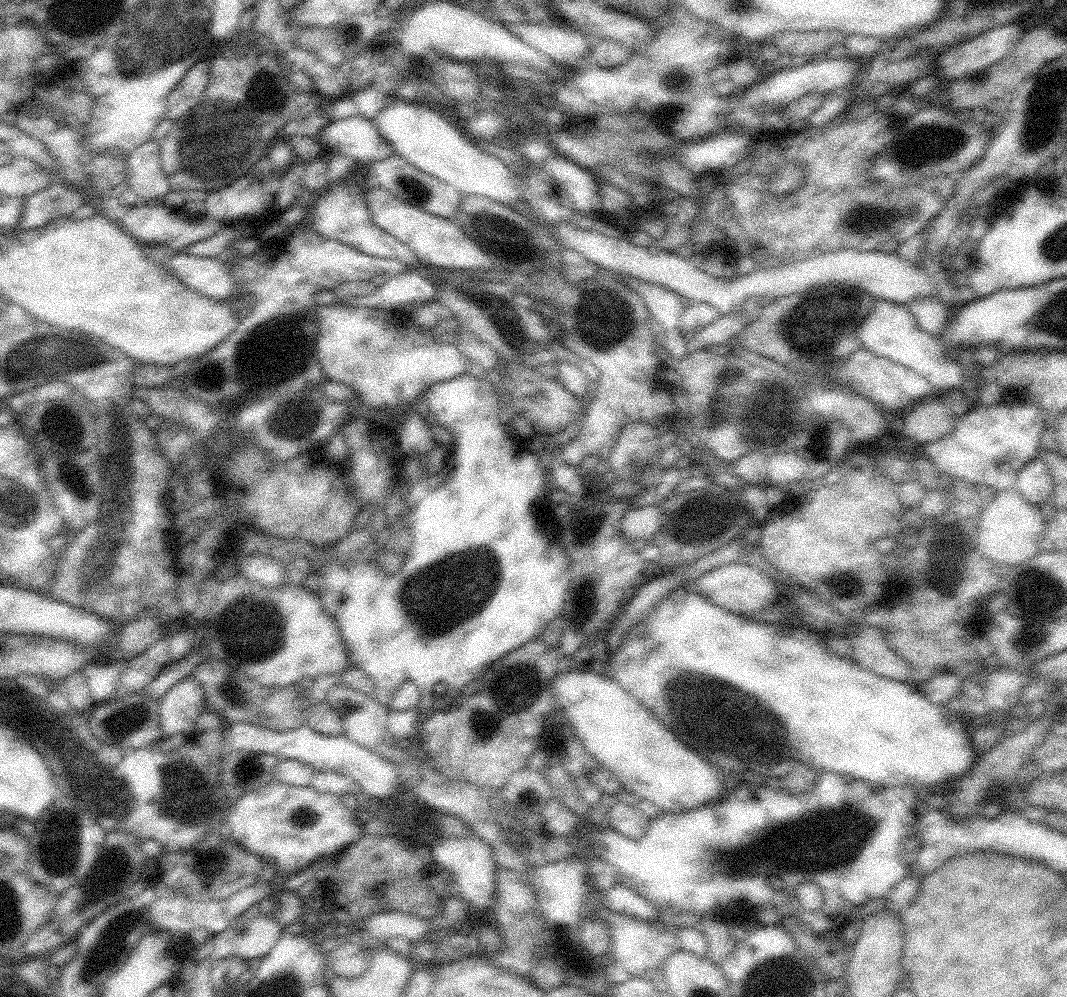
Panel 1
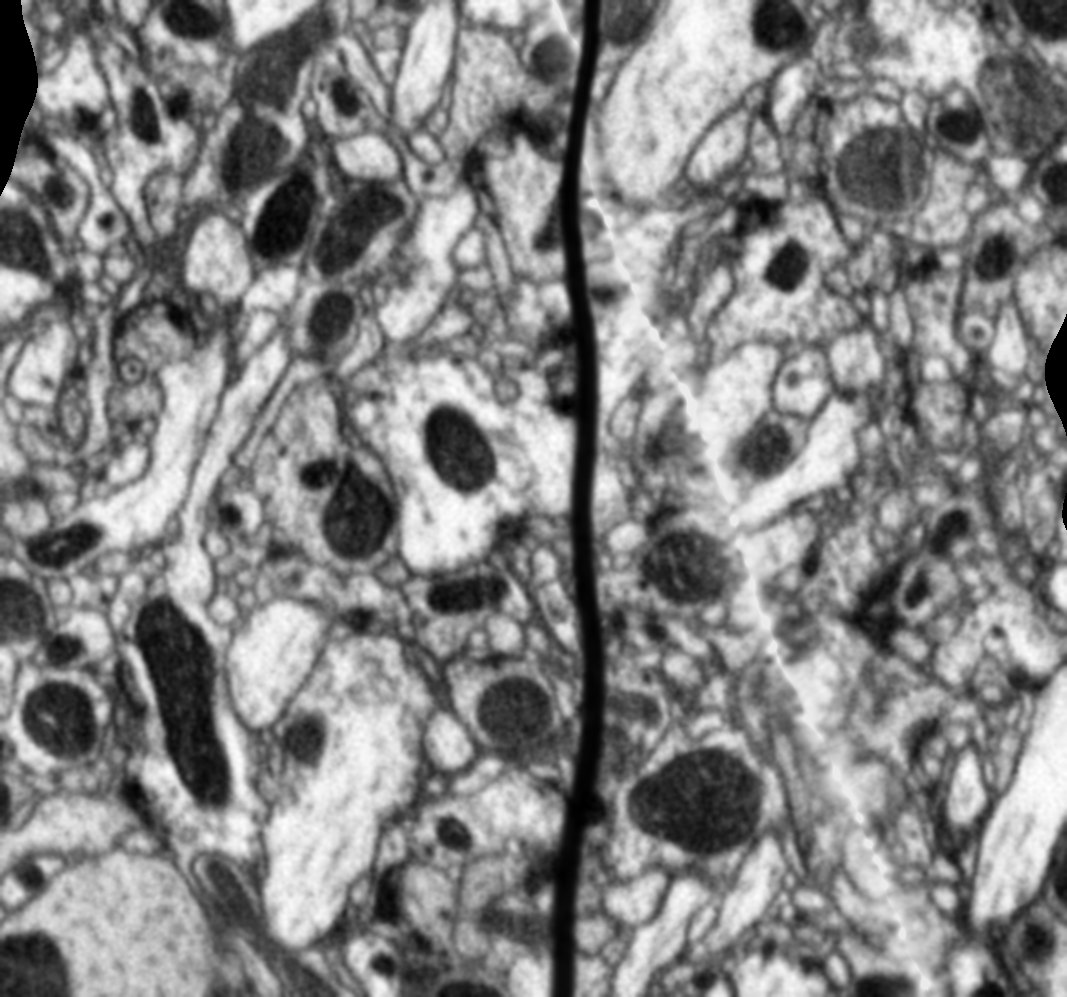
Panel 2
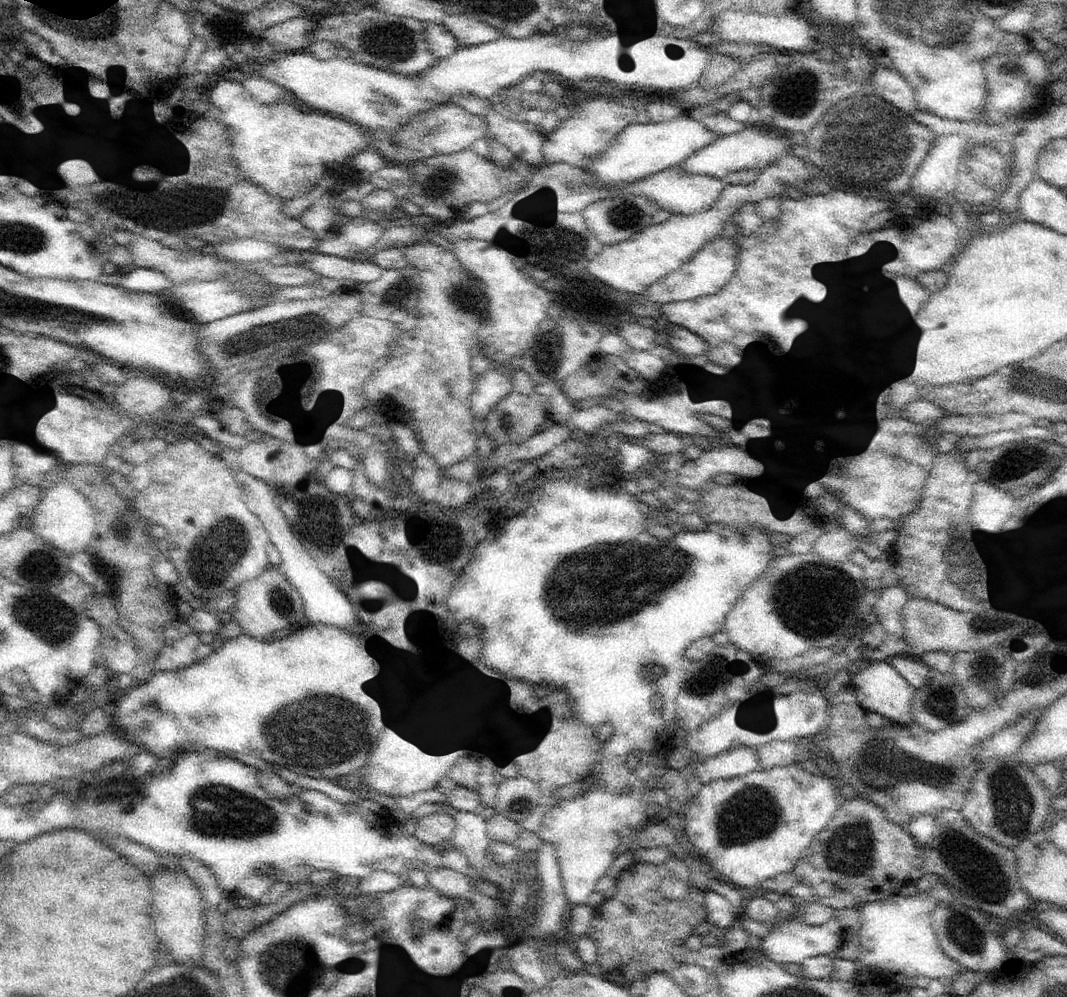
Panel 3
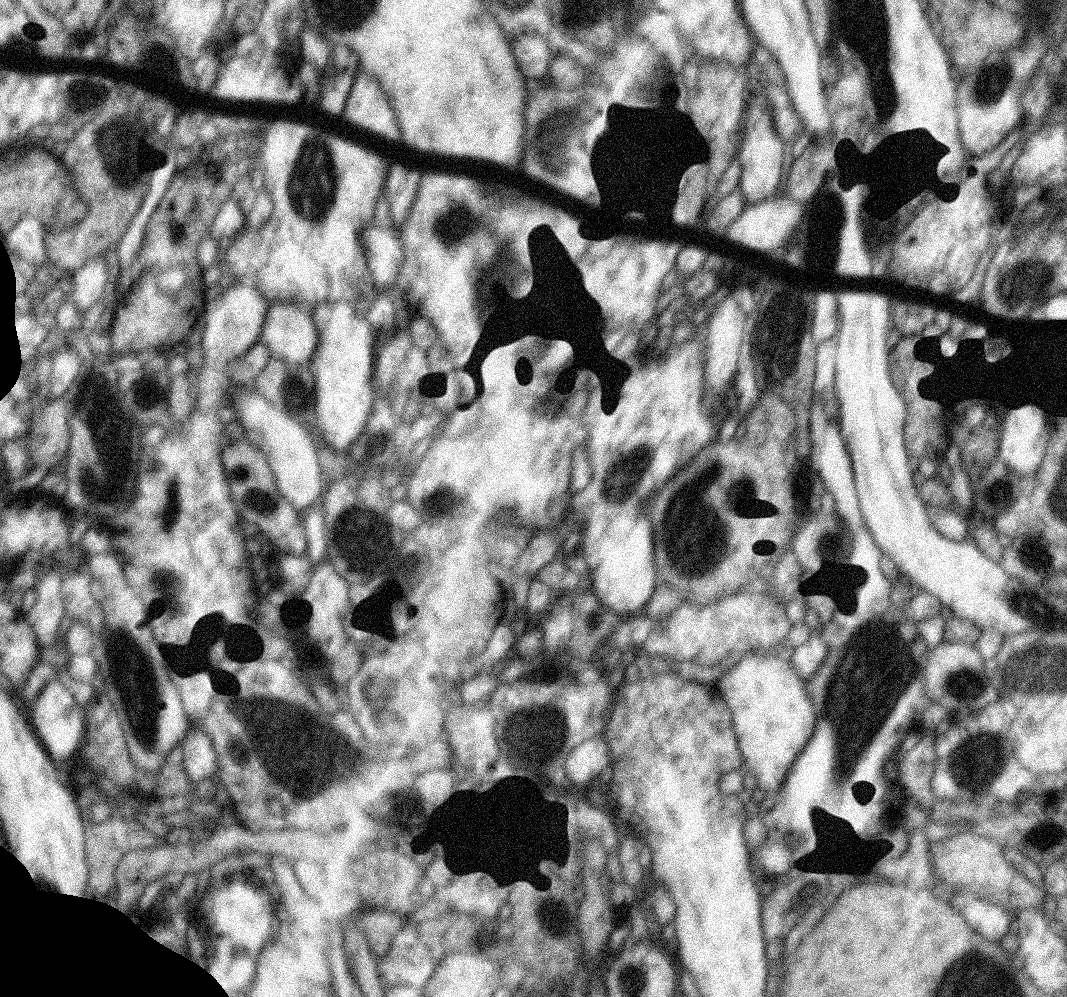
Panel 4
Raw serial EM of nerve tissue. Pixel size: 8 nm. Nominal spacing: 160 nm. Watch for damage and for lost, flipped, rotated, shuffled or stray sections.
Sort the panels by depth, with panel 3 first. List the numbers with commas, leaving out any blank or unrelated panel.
3, 1, 2, 4

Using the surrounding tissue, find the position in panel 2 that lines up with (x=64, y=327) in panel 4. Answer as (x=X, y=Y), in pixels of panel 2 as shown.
(x=1027, y=426)

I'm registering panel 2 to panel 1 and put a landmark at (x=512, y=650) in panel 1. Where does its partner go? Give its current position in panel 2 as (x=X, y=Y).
(x=390, y=516)

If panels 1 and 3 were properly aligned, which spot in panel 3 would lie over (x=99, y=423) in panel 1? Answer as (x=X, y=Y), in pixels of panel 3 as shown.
(x=985, y=452)

